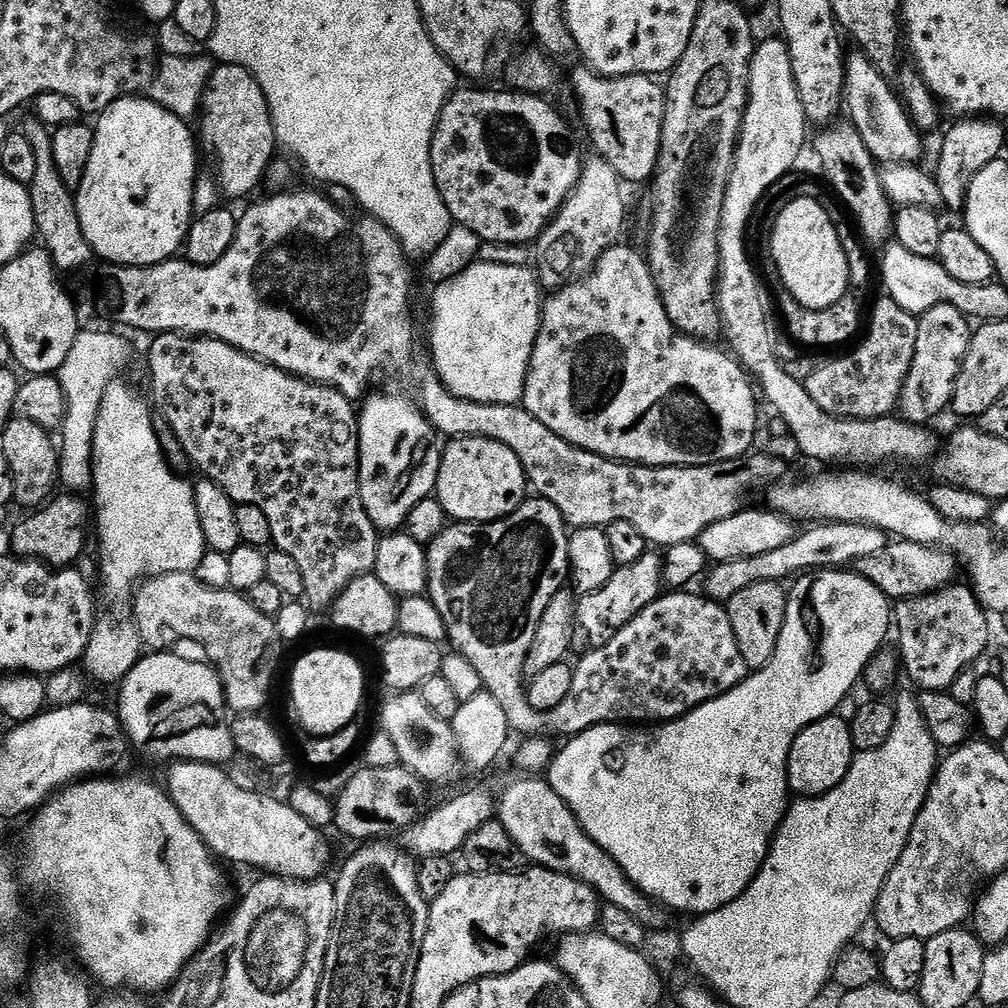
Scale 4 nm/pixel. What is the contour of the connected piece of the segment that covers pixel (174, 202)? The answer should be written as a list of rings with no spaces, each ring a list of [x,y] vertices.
[[[139,95],[123,96],[122,99],[114,101],[105,112],[99,113],[97,124],[94,124],[92,134],[92,149],[90,150],[90,162],[86,162],[86,170],[82,174],[82,182],[79,188],[75,189],[76,213],[78,222],[82,226],[82,234],[86,242],[91,246],[93,253],[97,257],[108,260],[112,266],[127,266],[130,268],[149,268],[155,264],[161,264],[164,260],[173,259],[176,252],[185,247],[188,226],[194,219],[192,211],[192,195],[195,193],[196,179],[198,177],[198,167],[196,168],[196,148],[197,141],[194,139],[194,132],[187,128],[189,126],[183,119],[180,119],[162,106],[155,104],[149,98],[142,98]]]

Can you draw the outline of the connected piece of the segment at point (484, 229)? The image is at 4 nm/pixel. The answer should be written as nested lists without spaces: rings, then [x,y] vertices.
[[[470,86],[463,90],[457,90],[449,96],[440,111],[440,117],[436,120],[436,128],[432,132],[432,149],[430,158],[432,159],[432,173],[434,182],[438,186],[438,194],[442,194],[442,202],[446,202],[446,210],[450,210],[453,221],[457,225],[469,228],[477,235],[483,243],[517,244],[531,245],[540,231],[552,220],[557,210],[563,206],[567,197],[575,190],[575,186],[580,176],[582,156],[572,149],[572,144],[568,141],[568,130],[564,126],[559,114],[547,104],[547,99],[536,94],[507,90],[508,92],[479,92],[476,86]]]

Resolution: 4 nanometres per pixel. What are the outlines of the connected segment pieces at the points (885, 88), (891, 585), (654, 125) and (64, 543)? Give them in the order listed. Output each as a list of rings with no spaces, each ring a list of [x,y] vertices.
[[[856,50],[844,61],[844,99],[843,107],[848,108],[847,119],[862,134],[866,150],[881,165],[907,164],[916,166],[921,163],[920,155],[924,152],[921,133],[909,120],[901,99],[892,93],[889,79],[881,75],[874,65],[866,59],[863,52]]]
[[[893,539],[882,550],[866,558],[858,558],[854,568],[862,578],[874,582],[874,586],[878,586],[878,590],[882,590],[889,601],[899,602],[915,596],[930,595],[951,585],[957,579],[958,561],[951,552],[931,544]]]
[[[587,66],[579,67],[572,72],[572,92],[576,95],[576,104],[580,107],[581,118],[584,119],[584,128],[596,147],[593,148],[595,155],[612,166],[621,181],[643,185],[643,180],[649,181],[655,171],[664,121],[665,89],[661,85],[659,88],[657,81],[651,76],[599,76]]]
[[[61,494],[57,500],[54,498],[47,501],[46,506],[33,511],[33,516],[28,516],[12,532],[11,551],[21,558],[29,560],[41,560],[49,568],[66,568],[77,563],[76,559],[84,552],[84,527],[90,524],[90,504],[82,500],[76,494]]]

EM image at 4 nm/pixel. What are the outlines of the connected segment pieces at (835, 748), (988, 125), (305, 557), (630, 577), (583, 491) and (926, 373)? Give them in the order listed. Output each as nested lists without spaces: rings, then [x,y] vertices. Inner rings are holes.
[[[840,714],[823,716],[806,725],[794,738],[788,755],[788,786],[797,797],[814,797],[834,790],[846,778],[852,765],[854,749],[849,721]]]
[[[960,118],[956,125],[944,136],[940,144],[940,157],[936,160],[934,175],[938,182],[938,194],[941,205],[950,211],[959,213],[968,197],[968,187],[978,174],[990,162],[1001,159],[1004,148],[1004,128],[996,118]]]
[[[161,332],[155,337],[156,340],[148,348],[148,384],[152,387],[152,400],[151,403],[154,405],[156,403],[155,411],[158,413],[160,411],[160,416],[162,419],[168,423],[168,428],[170,431],[176,435],[176,440],[178,443],[184,447],[184,452],[201,468],[203,475],[207,479],[213,480],[218,486],[222,486],[222,490],[226,490],[226,494],[229,498],[232,499],[237,505],[241,504],[253,504],[258,506],[258,510],[262,510],[262,514],[266,516],[266,522],[270,524],[270,534],[272,535],[271,543],[276,544],[276,548],[284,556],[289,556],[292,559],[292,564],[294,567],[300,571],[300,580],[304,583],[304,596],[308,599],[307,607],[312,608],[324,608],[324,610],[331,609],[332,604],[336,601],[337,597],[340,596],[341,590],[347,586],[347,584],[356,580],[359,576],[371,573],[375,566],[375,554],[376,554],[376,545],[378,541],[378,531],[375,525],[372,524],[370,518],[364,513],[362,500],[359,497],[359,482],[357,480],[357,419],[358,412],[354,407],[353,401],[348,400],[341,394],[336,388],[325,388],[322,384],[313,384],[311,380],[304,380],[301,376],[291,376],[289,372],[283,372],[280,368],[275,368],[272,364],[267,364],[261,360],[255,360],[252,356],[247,356],[242,350],[238,350],[234,346],[230,346],[226,342],[221,340],[214,340],[207,336],[197,336],[195,338],[190,336],[182,336],[175,332]]]
[[[647,550],[641,557],[629,564],[622,564],[612,573],[610,582],[602,586],[602,590],[583,593],[576,600],[574,627],[570,635],[573,649],[591,650],[601,648],[615,632],[626,622],[630,622],[639,612],[646,610],[650,602],[654,602],[662,594],[662,578],[664,564],[661,557],[655,556],[655,551]]]
[[[429,374],[424,381],[420,384],[420,400],[418,399],[418,407],[420,411],[424,413],[425,419],[432,424],[435,431],[444,438],[459,438],[465,436],[466,438],[486,438],[487,440],[493,440],[494,442],[502,442],[502,446],[510,446],[510,450],[514,450],[514,454],[518,454],[518,462],[522,462],[524,467],[524,474],[528,477],[529,485],[534,489],[536,487],[535,495],[537,497],[549,500],[554,506],[558,506],[558,510],[563,514],[565,521],[572,528],[604,528],[605,526],[614,522],[630,522],[634,529],[638,530],[642,538],[647,541],[649,545],[656,546],[654,544],[667,545],[669,541],[672,544],[680,544],[686,542],[695,541],[701,534],[702,530],[706,526],[710,526],[714,522],[722,522],[722,518],[730,518],[735,512],[732,511],[734,508],[737,512],[741,511],[744,498],[749,495],[749,486],[752,484],[752,480],[740,480],[740,484],[736,484],[736,488],[732,488],[732,480],[728,480],[728,484],[724,484],[724,468],[740,468],[740,464],[732,464],[729,460],[726,462],[718,462],[717,464],[707,464],[706,466],[694,466],[693,468],[650,468],[647,464],[629,464],[627,462],[621,462],[619,460],[608,460],[604,456],[599,456],[593,452],[587,452],[581,448],[575,448],[570,442],[566,442],[562,438],[558,438],[558,434],[554,434],[554,430],[550,430],[546,426],[542,426],[542,422],[538,422],[538,418],[534,418],[534,414],[527,412],[519,403],[508,404],[508,405],[496,405],[496,404],[483,404],[482,402],[466,401],[460,397],[455,397],[454,394],[450,393],[441,383],[439,377],[435,374]],[[669,520],[668,536],[664,532],[660,532],[660,524],[664,524]]]
[[[949,304],[930,306],[917,319],[918,338],[914,342],[914,356],[902,386],[898,412],[910,424],[927,425],[952,401],[952,390],[960,373],[966,350],[972,341],[973,325],[968,317]]]

